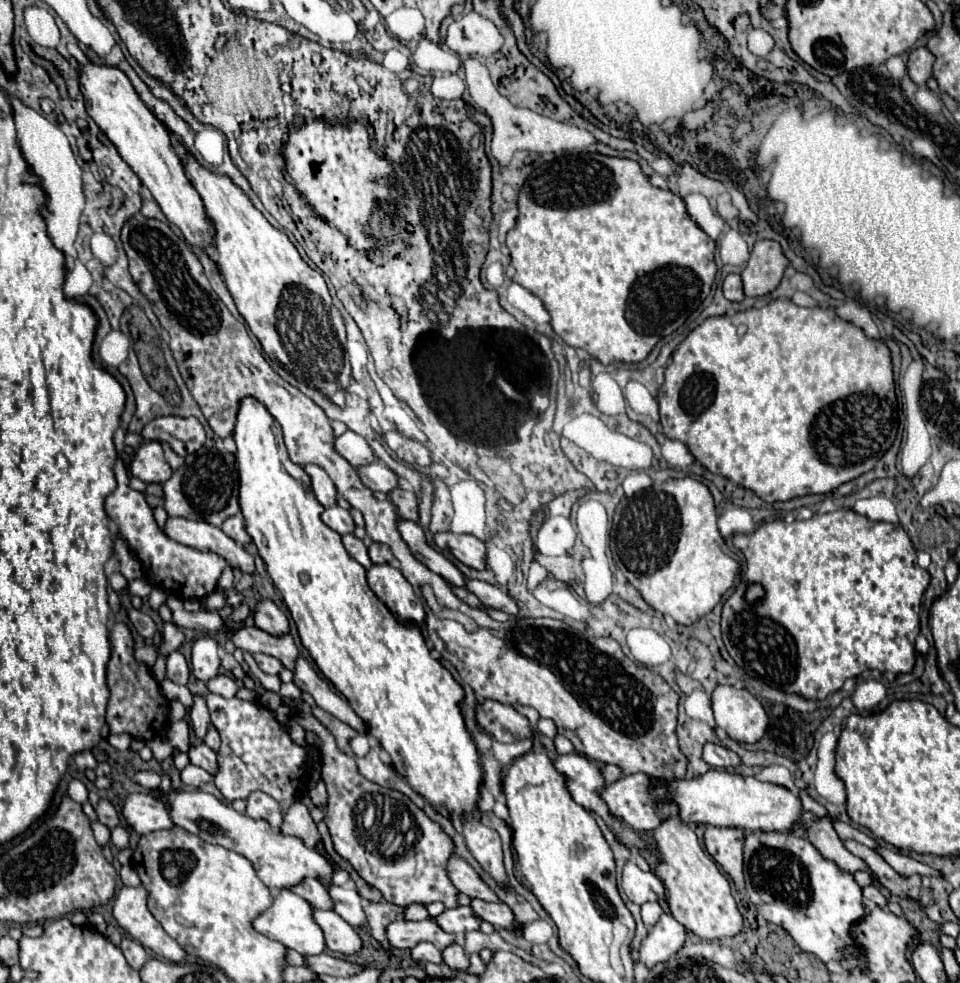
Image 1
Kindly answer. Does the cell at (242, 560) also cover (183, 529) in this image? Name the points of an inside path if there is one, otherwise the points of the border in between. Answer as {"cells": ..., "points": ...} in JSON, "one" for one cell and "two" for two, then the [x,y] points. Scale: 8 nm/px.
{"cells":"one","points":[[215,531]]}

